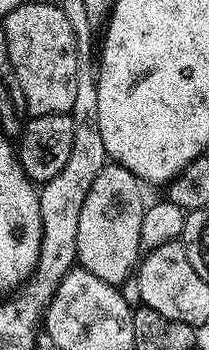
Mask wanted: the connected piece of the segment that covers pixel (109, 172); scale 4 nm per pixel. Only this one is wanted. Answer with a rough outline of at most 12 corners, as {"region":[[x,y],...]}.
{"region":[[106,163],[80,212],[77,261],[124,286],[142,256],[147,200]]}

